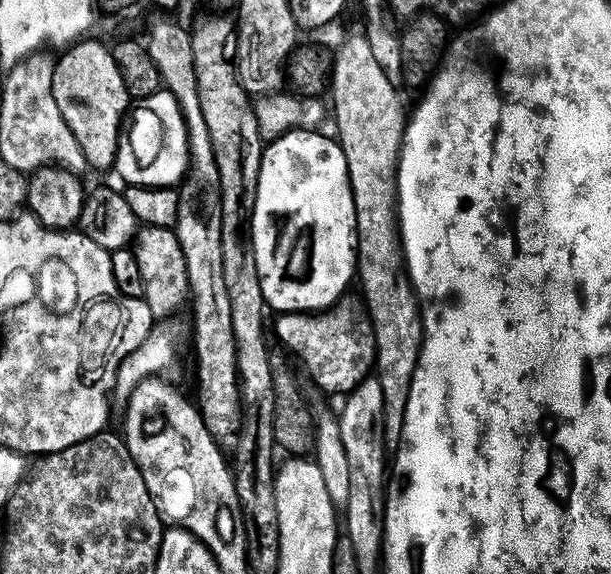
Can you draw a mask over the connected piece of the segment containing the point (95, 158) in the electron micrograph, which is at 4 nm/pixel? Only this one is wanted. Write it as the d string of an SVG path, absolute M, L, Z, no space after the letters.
M99 41L79 44L72 44L66 50L68 53L55 62L53 99L57 99L57 107L61 107L61 115L69 131L73 131L81 147L84 162L95 169L111 171L119 154L121 134L133 98L127 94L121 71L117 71L114 52L110 48L106 49Z

